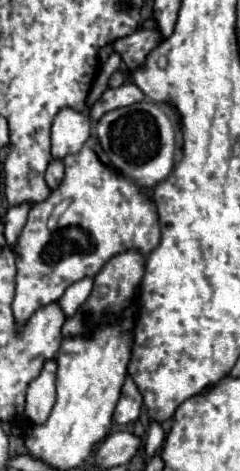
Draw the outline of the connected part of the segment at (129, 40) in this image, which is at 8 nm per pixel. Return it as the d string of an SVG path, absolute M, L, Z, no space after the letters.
M148 20L142 30L136 30L134 34L116 40L112 46L122 56L126 68L134 70L144 64L148 52L152 48L156 48L160 42L162 42L162 36L160 36L156 24L152 20Z

